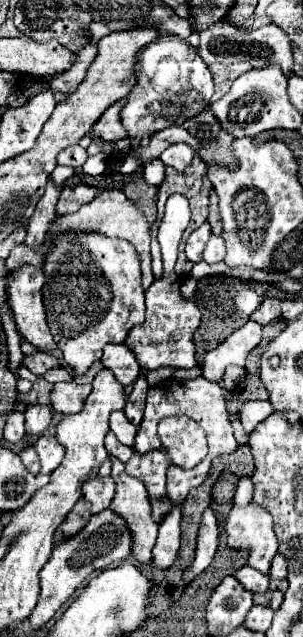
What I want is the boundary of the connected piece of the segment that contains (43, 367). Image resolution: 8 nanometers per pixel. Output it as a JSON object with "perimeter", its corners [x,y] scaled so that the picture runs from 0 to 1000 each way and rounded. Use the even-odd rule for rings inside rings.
{"perimeter":[[[119,551],[99,560],[79,560],[79,573],[112,586],[112,589],[145,589],[165,579],[191,579],[191,564],[165,554],[145,551]]]}

